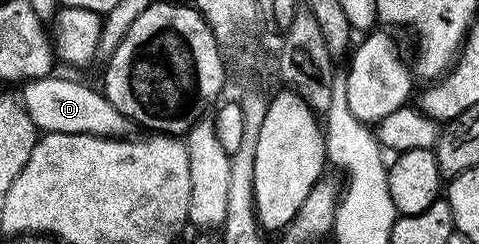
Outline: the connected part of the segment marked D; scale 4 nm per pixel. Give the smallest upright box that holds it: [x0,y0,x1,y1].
[21,74,132,138]

